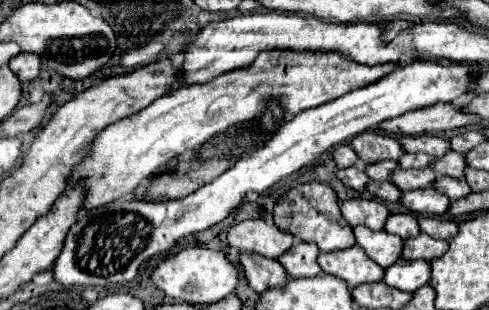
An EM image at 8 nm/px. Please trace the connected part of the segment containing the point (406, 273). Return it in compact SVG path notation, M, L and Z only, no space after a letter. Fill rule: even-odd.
M398 260L390 268L386 268L384 282L392 288L404 292L416 292L430 282L430 264L426 260Z

